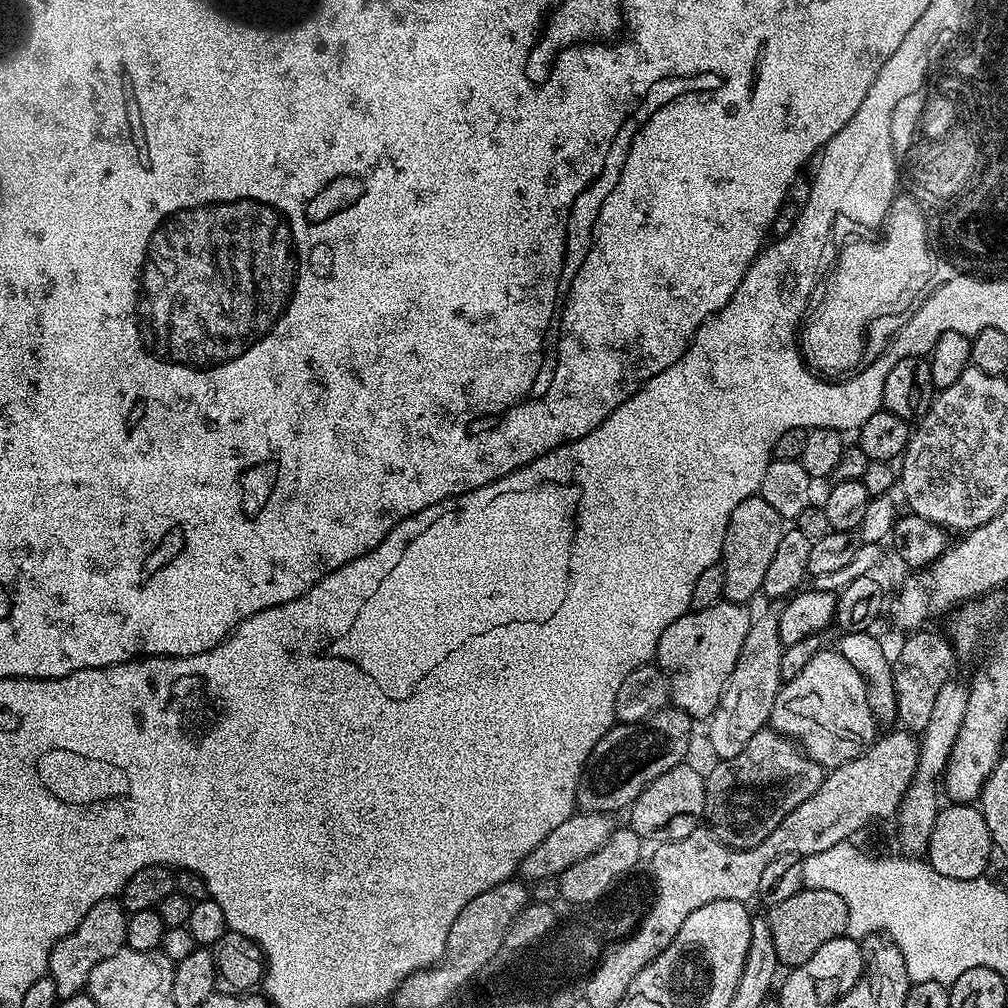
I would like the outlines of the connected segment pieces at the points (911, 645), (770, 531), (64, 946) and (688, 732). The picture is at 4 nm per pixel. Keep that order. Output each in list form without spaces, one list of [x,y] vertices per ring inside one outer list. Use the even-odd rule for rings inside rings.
[[[916,630],[904,640],[892,660],[892,677],[896,695],[896,720],[901,729],[913,734],[923,734],[930,722],[930,713],[934,711],[934,701],[938,699],[938,690],[953,679],[952,667],[958,659],[957,653],[950,647],[943,635],[929,630]]]
[[[760,494],[738,502],[734,514],[730,514],[730,526],[726,526],[726,538],[724,539],[724,551],[722,553],[722,563],[726,574],[725,600],[732,604],[747,605],[748,600],[761,595],[762,578],[766,578],[766,569],[769,568],[770,562],[774,559],[774,554],[778,551],[778,542],[782,542],[785,531],[786,520]]]
[[[119,899],[94,902],[94,906],[86,910],[86,918],[82,918],[82,922],[78,922],[78,926],[74,926],[74,930],[66,934],[66,938],[59,940],[54,950],[50,950],[47,975],[51,976],[61,997],[83,993],[88,986],[90,970],[94,970],[94,966],[118,954],[118,950],[125,947],[128,917],[129,913],[125,912]]]
[[[669,706],[658,710],[650,718],[642,722],[633,724],[617,723],[604,735],[594,746],[594,750],[588,755],[588,761],[584,763],[584,768],[580,772],[580,784],[576,788],[578,804],[586,812],[606,812],[616,814],[619,808],[627,809],[658,778],[658,774],[666,774],[674,766],[685,763],[688,747],[692,744],[692,727],[694,721],[692,717],[675,706]]]

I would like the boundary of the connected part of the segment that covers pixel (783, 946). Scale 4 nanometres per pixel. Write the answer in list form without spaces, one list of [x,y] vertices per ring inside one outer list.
[[[803,887],[798,894],[790,894],[790,898],[771,905],[767,912],[770,935],[774,937],[774,950],[778,950],[781,965],[789,969],[797,968],[806,962],[806,958],[814,955],[814,950],[826,946],[826,942],[845,935],[848,931],[846,902],[842,902],[842,898],[830,890]]]

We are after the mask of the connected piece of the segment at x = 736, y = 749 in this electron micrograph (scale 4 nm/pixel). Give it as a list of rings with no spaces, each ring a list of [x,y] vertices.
[[[775,611],[765,616],[757,615],[750,626],[750,634],[746,634],[746,642],[742,642],[742,654],[738,654],[738,662],[734,666],[734,674],[730,674],[730,682],[726,682],[722,698],[707,721],[708,740],[712,743],[712,752],[717,761],[734,758],[734,754],[742,754],[746,742],[758,734],[768,724],[770,714],[774,710],[774,702],[778,698],[782,681],[782,654],[786,645],[778,634],[779,615]]]

